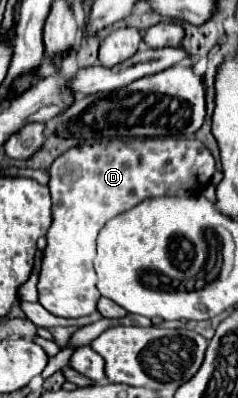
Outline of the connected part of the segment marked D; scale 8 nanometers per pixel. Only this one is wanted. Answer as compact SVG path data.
M100 138L100 142L85 141L76 148L60 154L50 166L50 194L52 194L52 226L48 230L48 244L44 248L42 272L38 282L38 302L54 316L80 318L96 312L100 292L96 288L96 272L92 258L96 254L96 236L100 228L114 216L134 208L148 196L200 196L212 178L216 166L210 150L200 140L176 138Z

